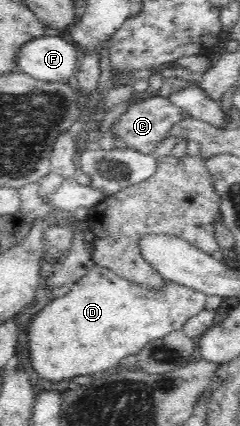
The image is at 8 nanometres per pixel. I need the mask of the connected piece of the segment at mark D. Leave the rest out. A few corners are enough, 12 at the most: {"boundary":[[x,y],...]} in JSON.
{"boundary":[[95,265],[32,320],[51,382],[114,371],[207,296]]}

